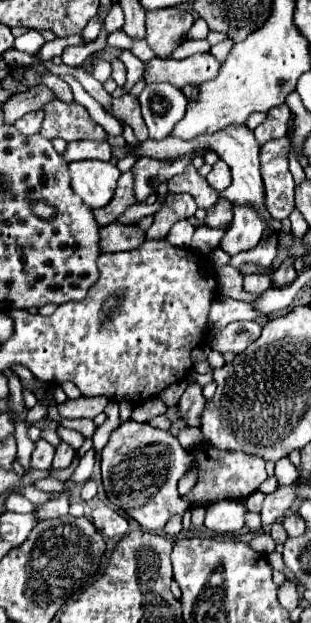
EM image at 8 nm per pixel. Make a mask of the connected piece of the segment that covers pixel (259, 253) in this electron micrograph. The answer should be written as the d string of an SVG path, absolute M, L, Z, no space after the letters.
M264 229L264 237L260 245L250 249L248 253L238 253L232 257L230 265L240 269L244 263L256 263L260 261L262 265L270 265L276 259L276 231L274 229Z

